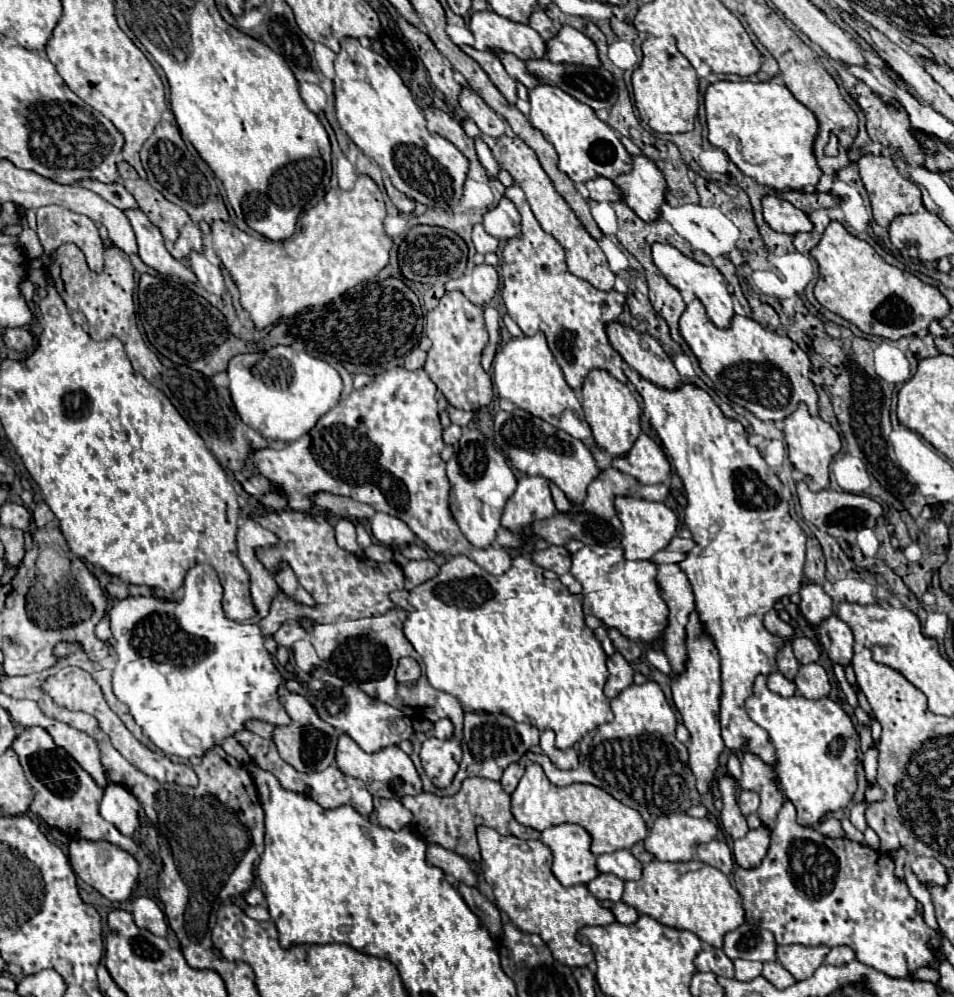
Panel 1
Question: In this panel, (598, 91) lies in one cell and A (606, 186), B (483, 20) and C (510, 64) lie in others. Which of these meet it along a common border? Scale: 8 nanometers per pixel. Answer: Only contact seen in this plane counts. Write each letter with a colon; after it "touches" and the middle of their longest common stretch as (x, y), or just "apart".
A: apart
B: touches (535, 58)
C: touches (530, 72)

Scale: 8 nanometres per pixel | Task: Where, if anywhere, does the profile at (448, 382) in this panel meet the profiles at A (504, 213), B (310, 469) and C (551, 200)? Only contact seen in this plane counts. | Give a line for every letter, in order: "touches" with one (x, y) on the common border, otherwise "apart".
A: apart
B: touches (430, 379)
C: apart

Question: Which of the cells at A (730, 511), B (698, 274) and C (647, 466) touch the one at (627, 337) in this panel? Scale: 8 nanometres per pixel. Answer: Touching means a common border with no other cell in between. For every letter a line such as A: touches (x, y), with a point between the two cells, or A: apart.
A: touches (652, 382)
B: apart
C: apart

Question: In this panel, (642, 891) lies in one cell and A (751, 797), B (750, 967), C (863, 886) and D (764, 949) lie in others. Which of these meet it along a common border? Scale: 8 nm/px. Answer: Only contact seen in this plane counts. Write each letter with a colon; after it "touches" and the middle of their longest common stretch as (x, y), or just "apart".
A: apart
B: apart
C: touches (741, 901)
D: touches (730, 931)

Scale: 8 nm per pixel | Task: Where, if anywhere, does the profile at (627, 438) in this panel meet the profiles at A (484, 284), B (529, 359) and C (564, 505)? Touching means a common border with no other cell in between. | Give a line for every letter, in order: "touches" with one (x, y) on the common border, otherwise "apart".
A: apart
B: touches (586, 420)
C: apart

